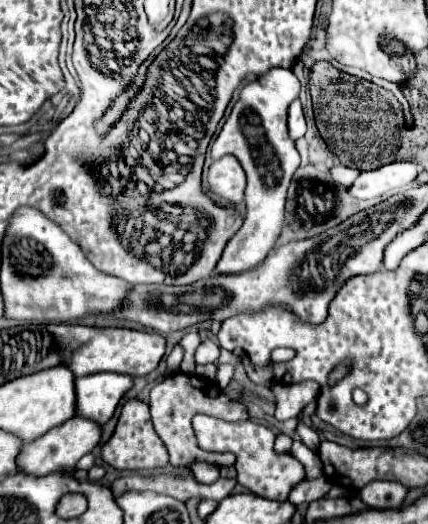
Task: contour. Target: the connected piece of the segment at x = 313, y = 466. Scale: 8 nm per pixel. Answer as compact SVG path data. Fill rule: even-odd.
M299 439L293 441L293 455L303 463L305 471L307 471L307 479L317 479L323 475L323 467L319 461L319 455L311 449L307 449Z

